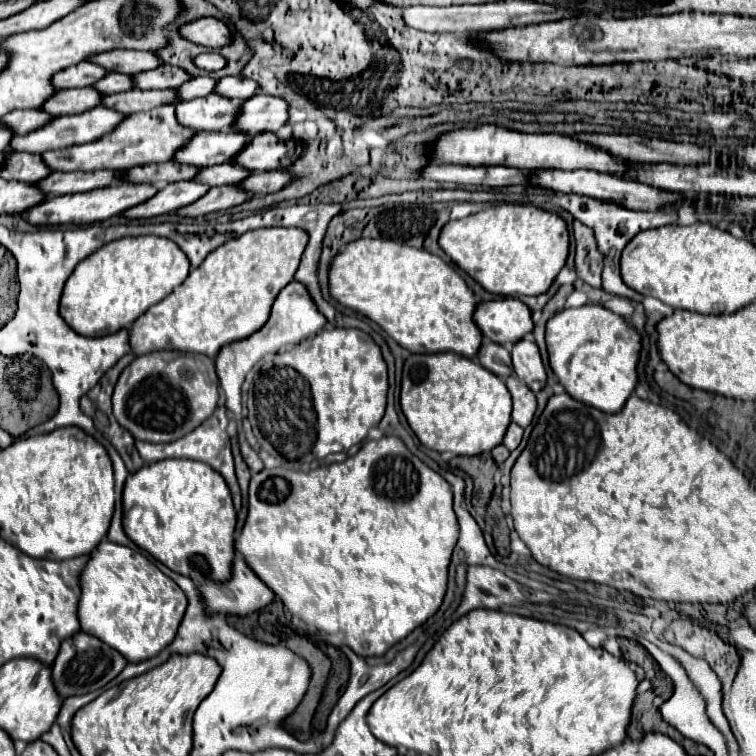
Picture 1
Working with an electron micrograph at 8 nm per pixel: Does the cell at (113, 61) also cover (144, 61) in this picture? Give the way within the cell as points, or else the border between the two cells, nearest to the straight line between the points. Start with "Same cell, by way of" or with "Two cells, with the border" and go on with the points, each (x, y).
Same cell, by way of (129, 60)

